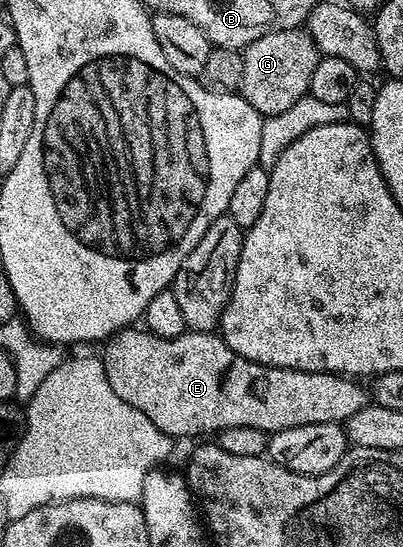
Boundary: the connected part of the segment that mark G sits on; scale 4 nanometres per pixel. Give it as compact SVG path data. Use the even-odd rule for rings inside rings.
M303 28L269 32L261 36L261 40L253 40L253 44L243 47L241 53L245 60L241 93L246 102L253 104L259 116L277 116L277 112L286 112L301 100L301 96L308 94L313 68L317 68L321 57L319 49Z

